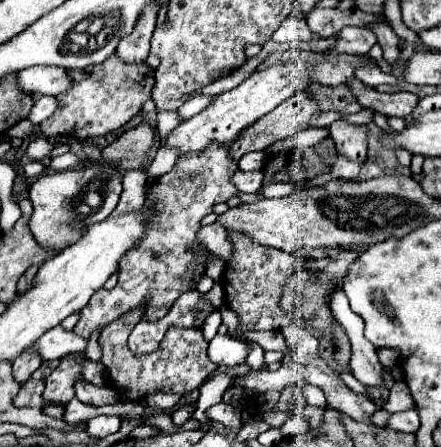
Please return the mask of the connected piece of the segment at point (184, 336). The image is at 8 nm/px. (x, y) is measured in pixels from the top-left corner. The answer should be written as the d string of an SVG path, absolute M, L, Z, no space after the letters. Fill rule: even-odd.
M133 308L119 316L119 320L113 320L107 324L99 336L101 346L101 364L107 370L111 388L115 390L135 390L141 398L163 392L163 394L179 394L181 398L195 388L203 384L203 380L217 368L207 356L207 340L203 338L199 328L181 328L171 326L165 334L165 340L161 342L161 348L155 354L149 356L137 356L127 348L127 336L131 332L131 324L137 324L143 316L141 308ZM211 370L211 372L209 372Z

